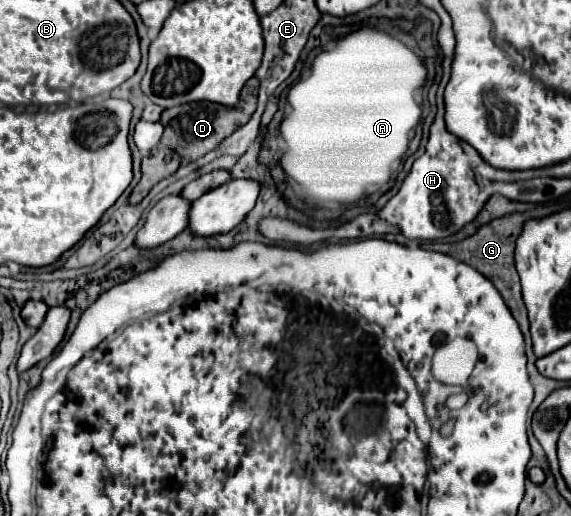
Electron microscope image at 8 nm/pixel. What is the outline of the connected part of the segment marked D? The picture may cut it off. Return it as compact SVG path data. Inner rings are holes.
M252 77L246 81L240 93L240 101L234 107L226 107L220 103L210 103L210 101L192 101L186 105L178 105L172 109L166 109L162 113L162 123L164 123L164 135L160 139L162 145L174 149L180 153L182 159L194 161L208 151L216 149L222 139L226 139L230 133L234 133L238 127L248 123L252 113L256 111L256 97L258 97L258 79Z

